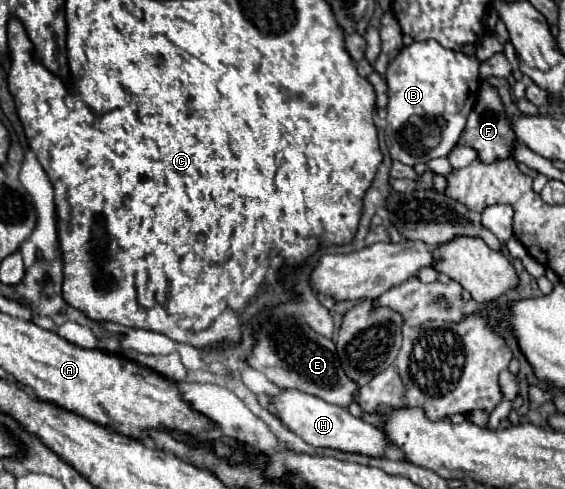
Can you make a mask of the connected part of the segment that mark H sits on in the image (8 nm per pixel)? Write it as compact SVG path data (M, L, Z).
M284 390L282 394L272 396L272 402L278 408L278 418L282 420L282 424L286 424L294 434L298 434L304 442L312 446L324 446L324 448L334 448L340 452L354 452L354 454L372 456L372 458L382 458L384 450L392 446L388 436L380 428L364 422L362 418L354 418L348 410L328 404L322 398L310 396L306 392Z

